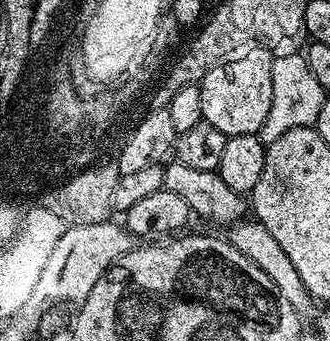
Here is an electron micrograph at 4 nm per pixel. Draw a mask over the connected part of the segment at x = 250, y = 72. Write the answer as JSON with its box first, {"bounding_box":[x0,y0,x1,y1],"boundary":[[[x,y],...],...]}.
{"bounding_box":[198,45,275,138],"boundary":[[[257,45],[249,49],[247,53],[238,54],[228,63],[220,63],[220,67],[212,67],[212,71],[208,71],[208,75],[204,75],[198,85],[202,120],[224,131],[226,138],[249,133],[256,135],[260,132],[268,119],[268,110],[272,107],[272,63],[274,59],[275,54],[271,50],[265,49],[263,45]]]}

